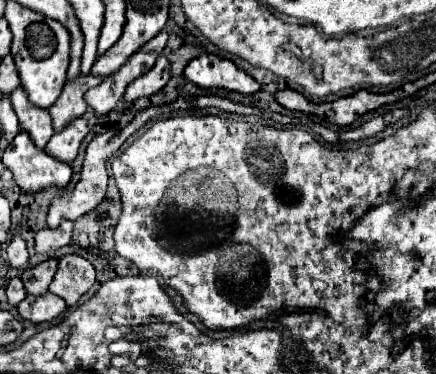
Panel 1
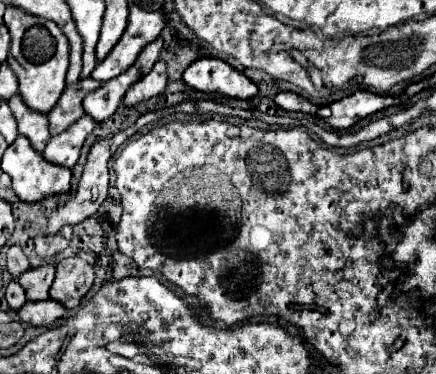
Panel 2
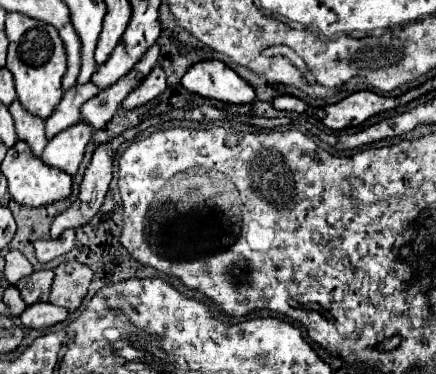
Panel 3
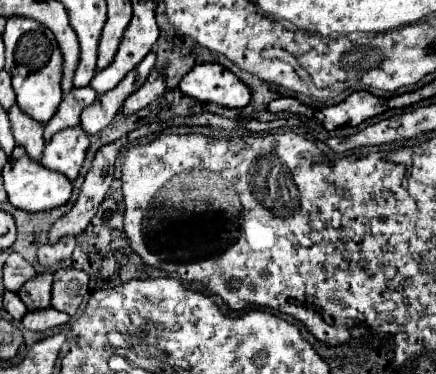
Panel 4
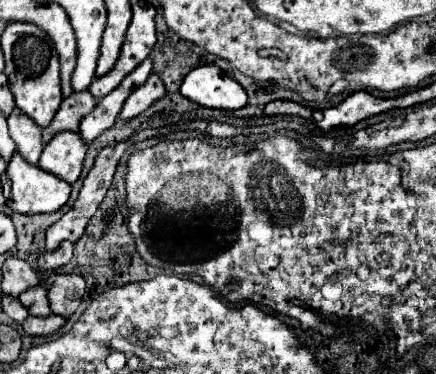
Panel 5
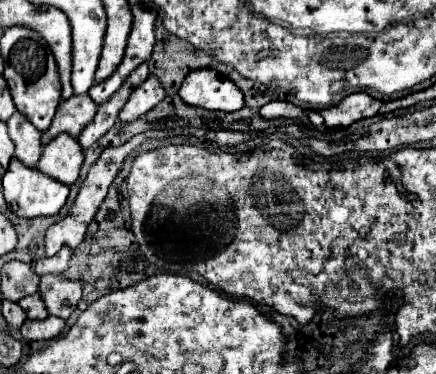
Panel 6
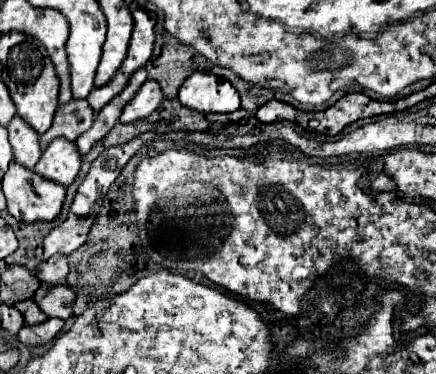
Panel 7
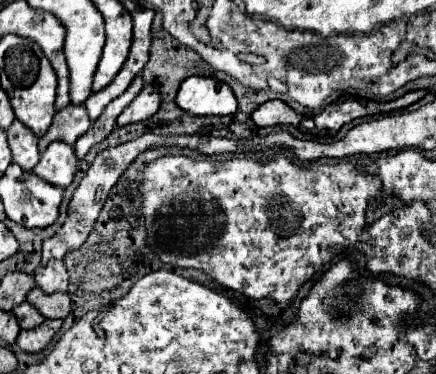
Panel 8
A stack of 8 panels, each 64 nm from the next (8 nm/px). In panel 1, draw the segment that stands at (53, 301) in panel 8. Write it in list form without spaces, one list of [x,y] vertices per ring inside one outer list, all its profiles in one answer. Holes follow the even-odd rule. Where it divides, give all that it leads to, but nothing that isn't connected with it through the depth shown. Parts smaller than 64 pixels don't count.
[[[76,254],[60,258],[58,272],[50,284],[50,292],[60,296],[68,306],[74,306],[94,284],[96,270],[94,266]]]

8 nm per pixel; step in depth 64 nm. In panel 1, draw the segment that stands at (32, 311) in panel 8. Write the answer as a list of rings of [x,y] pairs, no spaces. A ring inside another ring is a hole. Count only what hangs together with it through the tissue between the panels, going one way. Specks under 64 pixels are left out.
[[[48,258],[32,268],[24,268],[22,272],[22,280],[26,286],[28,294],[44,294],[48,292],[48,286],[56,274],[58,268],[58,260],[56,258]]]

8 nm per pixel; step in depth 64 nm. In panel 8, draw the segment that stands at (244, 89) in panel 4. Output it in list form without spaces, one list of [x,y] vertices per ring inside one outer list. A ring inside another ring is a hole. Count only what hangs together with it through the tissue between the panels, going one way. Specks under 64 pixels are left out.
[[[190,76],[180,86],[176,104],[196,116],[226,116],[238,110],[236,96],[226,82],[214,80],[210,76]]]

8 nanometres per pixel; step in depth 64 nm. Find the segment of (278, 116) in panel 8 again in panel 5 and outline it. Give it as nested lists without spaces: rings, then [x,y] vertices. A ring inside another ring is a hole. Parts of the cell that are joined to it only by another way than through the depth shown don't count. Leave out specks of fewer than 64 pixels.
[[[274,100],[270,102],[264,112],[268,116],[276,116],[276,114],[294,114],[294,116],[304,116],[304,118],[310,118],[312,110],[308,106],[302,106],[302,104],[296,104],[292,100]]]

